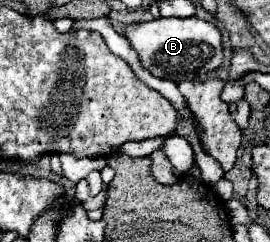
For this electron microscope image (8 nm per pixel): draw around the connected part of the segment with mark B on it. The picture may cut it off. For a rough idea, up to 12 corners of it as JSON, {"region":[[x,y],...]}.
{"region":[[199,17],[127,25],[131,47],[161,79],[221,67],[217,25]]}

